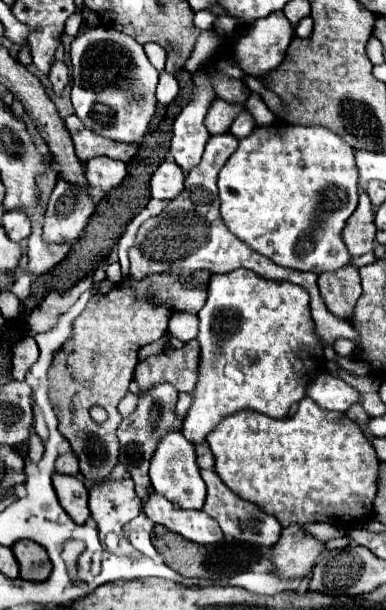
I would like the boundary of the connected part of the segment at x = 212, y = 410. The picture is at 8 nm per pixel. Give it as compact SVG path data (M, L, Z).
M233 270L233 272L227 272L227 274L213 274L211 280L209 280L209 288L207 288L209 296L207 296L207 302L205 306L199 310L199 334L197 334L197 340L201 344L201 354L199 354L199 380L197 380L197 386L195 390L191 392L193 396L193 404L183 420L183 436L187 440L191 440L193 444L201 444L205 442L205 436L215 428L215 424L219 424L225 416L229 414L235 414L239 410L255 410L255 412L261 412L265 416L271 416L271 418L287 418L289 412L291 412L291 406L297 404L303 396L305 396L305 388L307 384L317 376L317 352L323 352L323 344L321 340L315 336L313 332L313 320L311 320L311 308L309 308L309 294L305 288L293 284L293 282L273 282L273 280L265 280L261 276L257 276L255 272L251 270Z

